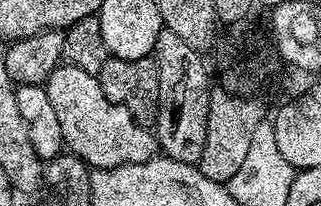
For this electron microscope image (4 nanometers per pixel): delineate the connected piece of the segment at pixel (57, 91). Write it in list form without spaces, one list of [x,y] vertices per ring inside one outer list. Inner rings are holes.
[[[68,61],[62,62],[43,86],[47,97],[51,97],[51,106],[59,116],[66,148],[89,164],[90,168],[104,169],[121,167],[124,163],[142,163],[158,154],[156,134],[140,127],[134,112],[122,103],[111,102],[107,93],[103,93],[100,78],[87,73],[87,69],[79,69]]]

